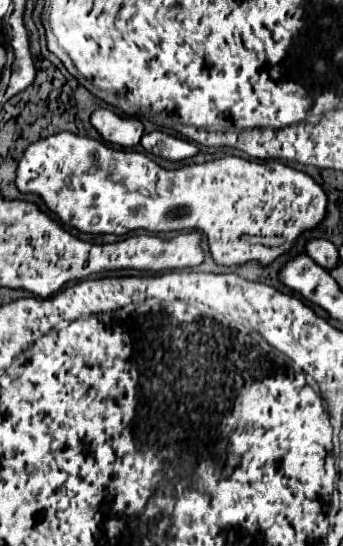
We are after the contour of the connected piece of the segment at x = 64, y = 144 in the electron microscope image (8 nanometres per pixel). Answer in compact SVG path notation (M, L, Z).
M66 131L46 137L40 143L32 143L24 151L24 157L18 163L16 187L22 193L38 193L48 209L58 213L62 223L70 223L84 233L124 235L134 229L148 229L154 233L200 229L206 235L208 249L218 265L242 265L246 261L268 265L288 251L300 233L316 227L326 213L326 193L322 187L310 175L280 161L250 161L230 155L218 161L168 171L158 167L144 153L112 149L102 141L78 137Z

